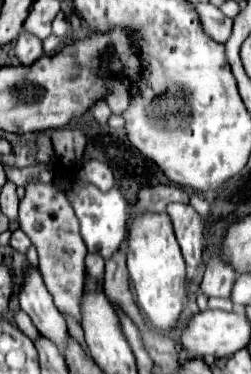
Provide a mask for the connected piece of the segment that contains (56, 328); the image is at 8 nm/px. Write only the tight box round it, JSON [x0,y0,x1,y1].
[20,268,70,354]

